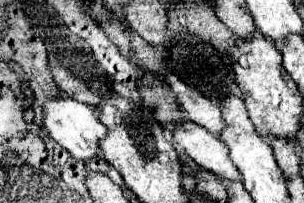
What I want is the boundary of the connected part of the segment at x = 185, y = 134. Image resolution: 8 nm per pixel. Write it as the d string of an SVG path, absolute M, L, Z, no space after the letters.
M184 122L174 130L172 140L180 144L186 154L204 170L216 174L222 180L240 180L240 172L230 160L226 144L218 136L206 132L206 128L194 122Z

